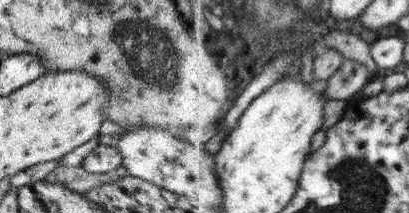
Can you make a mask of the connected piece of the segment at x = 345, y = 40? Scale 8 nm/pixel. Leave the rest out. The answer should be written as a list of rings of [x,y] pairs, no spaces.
[[[331,30],[324,37],[324,42],[327,47],[342,53],[345,59],[356,59],[364,63],[371,73],[379,68],[371,54],[371,43],[364,42],[358,35]]]

